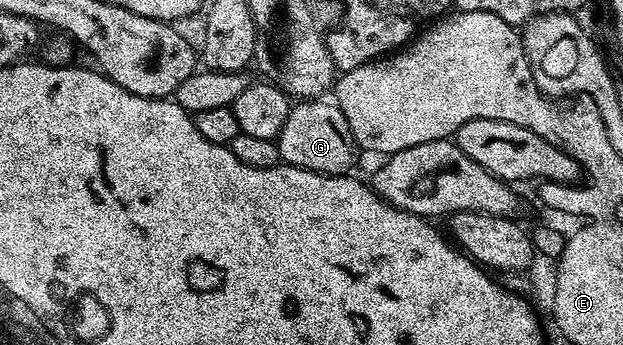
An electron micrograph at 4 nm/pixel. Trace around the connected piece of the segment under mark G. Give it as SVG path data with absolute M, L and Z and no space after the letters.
M305 98L294 103L287 114L287 122L283 122L283 130L277 135L277 149L286 164L328 176L340 176L352 169L349 167L359 155L359 149L343 110L336 103L328 104L327 101L325 98Z

